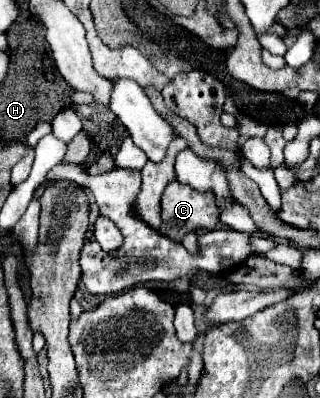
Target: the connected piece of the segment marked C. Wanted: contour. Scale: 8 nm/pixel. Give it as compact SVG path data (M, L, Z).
M171 181L161 197L161 227L157 233L181 241L189 231L209 231L219 223L221 209L213 193L201 193Z

